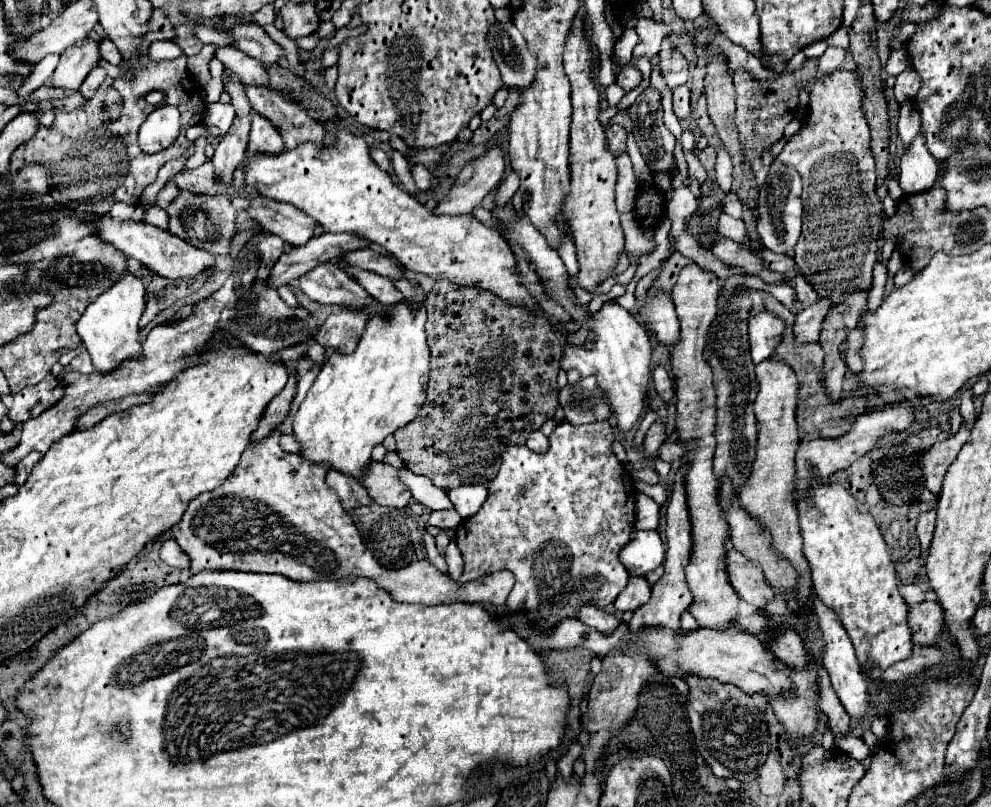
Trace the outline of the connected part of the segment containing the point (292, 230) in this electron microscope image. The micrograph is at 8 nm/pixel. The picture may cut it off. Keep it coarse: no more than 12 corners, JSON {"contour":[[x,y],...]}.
{"contour":[[250,197],[248,215],[290,245],[312,237],[316,219],[288,203]]}

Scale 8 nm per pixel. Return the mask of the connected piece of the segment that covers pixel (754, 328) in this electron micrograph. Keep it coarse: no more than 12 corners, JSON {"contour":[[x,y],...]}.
{"contour":[[768,311],[748,319],[754,363],[772,357],[784,323]]}

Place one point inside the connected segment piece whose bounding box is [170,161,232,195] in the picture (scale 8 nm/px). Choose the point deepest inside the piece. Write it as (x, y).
(201, 179)

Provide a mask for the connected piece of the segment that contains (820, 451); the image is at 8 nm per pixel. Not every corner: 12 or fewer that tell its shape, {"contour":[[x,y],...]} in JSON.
{"contour":[[912,407],[862,413],[836,439],[800,443],[794,499],[850,467],[888,433],[914,423]]}

